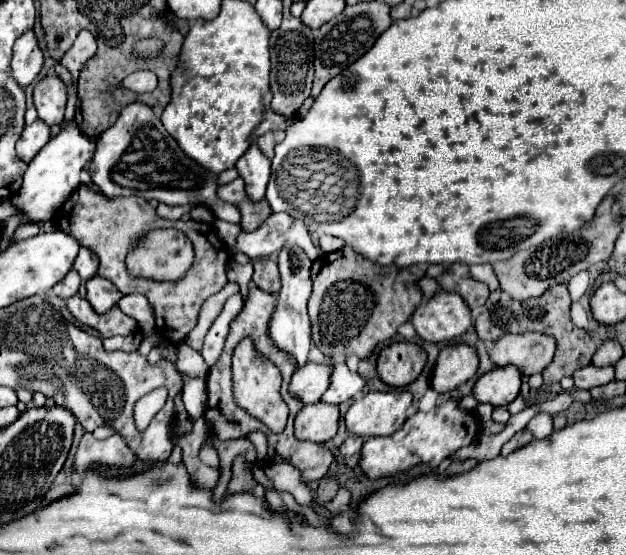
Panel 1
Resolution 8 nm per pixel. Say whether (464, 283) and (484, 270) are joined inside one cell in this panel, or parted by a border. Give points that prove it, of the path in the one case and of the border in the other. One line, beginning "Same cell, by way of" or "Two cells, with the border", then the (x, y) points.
Two cells, with the border (469, 265), (472, 278), (479, 279), (479, 281), (486, 284), (486, 286), (488, 286), (488, 288), (491, 291)

